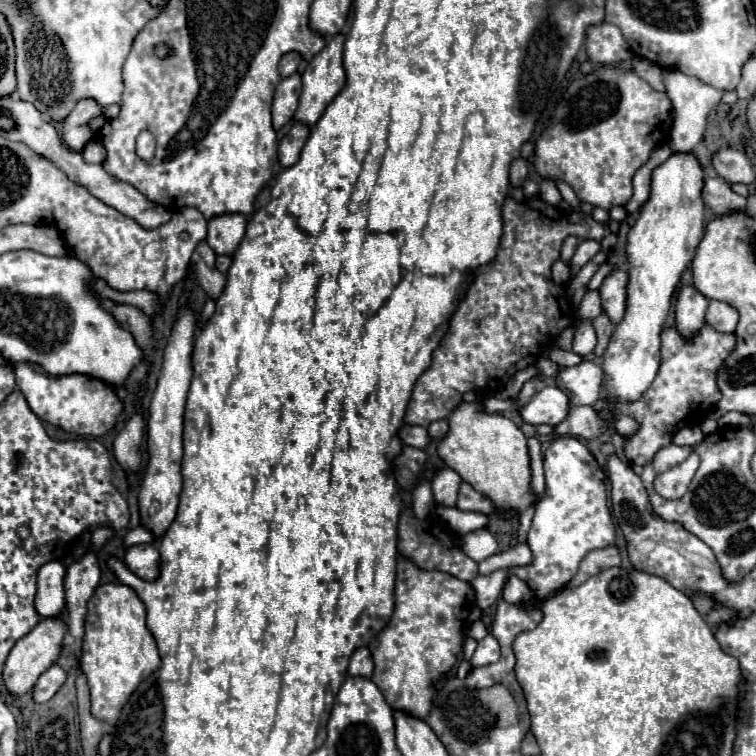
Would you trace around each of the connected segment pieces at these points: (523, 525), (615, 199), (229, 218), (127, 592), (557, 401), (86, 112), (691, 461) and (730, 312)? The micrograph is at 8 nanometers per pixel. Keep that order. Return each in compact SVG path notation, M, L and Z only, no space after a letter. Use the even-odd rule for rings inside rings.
M534 502L534 504L530 504L530 506L528 506L528 510L524 510L524 512L522 512L522 516L520 516L518 542L524 542L524 536L526 536L528 528L530 528L530 524L532 524L532 516L534 516L534 506L536 506L536 502Z
M600 66L568 86L550 126L536 140L534 168L542 178L570 184L582 202L604 210L626 206L632 198L634 172L660 142L668 140L672 122L672 102L664 92L654 90L632 70Z
M224 214L216 216L208 222L208 236L206 244L224 256L234 256L240 246L240 240L246 232L246 218L242 214Z
M120 582L98 586L88 602L86 634L82 640L80 666L88 676L92 696L92 716L116 724L120 710L136 686L160 668L160 656L152 634L146 628L146 610L136 592Z
M544 386L518 412L522 420L532 426L540 426L540 424L556 426L568 416L568 408L570 408L570 400L560 388Z
M80 100L74 112L64 120L64 128L62 128L64 144L70 150L80 152L90 140L96 138L96 134L90 128L90 120L100 114L102 114L102 108L94 100Z
M690 452L690 456L688 456L682 464L678 464L678 466L670 468L668 472L656 476L656 480L654 480L654 490L656 490L662 498L668 498L668 500L678 500L678 498L682 498L684 492L688 490L688 484L690 484L690 480L692 480L692 476L694 476L696 470L698 470L698 462L700 462L700 460L698 460L698 454L696 454L696 452Z
M710 300L710 306L706 310L706 324L718 332L730 334L738 324L738 312L726 302Z

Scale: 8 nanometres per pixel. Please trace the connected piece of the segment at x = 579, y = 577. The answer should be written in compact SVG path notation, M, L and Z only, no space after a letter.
M608 546L602 550L590 550L584 560L580 562L580 568L576 572L576 576L566 584L566 588L576 588L582 582L586 582L590 576L598 574L600 570L612 568L612 566L620 566L620 554L616 546Z

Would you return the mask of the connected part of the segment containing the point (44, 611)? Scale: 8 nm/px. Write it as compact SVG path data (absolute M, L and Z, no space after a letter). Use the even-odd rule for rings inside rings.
M52 560L40 566L38 570L38 592L36 592L36 610L40 616L56 616L64 610L64 574L66 568L62 562Z

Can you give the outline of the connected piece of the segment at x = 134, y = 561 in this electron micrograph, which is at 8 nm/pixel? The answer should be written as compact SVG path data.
M138 544L128 548L124 562L142 580L152 582L160 576L160 554L154 544Z

